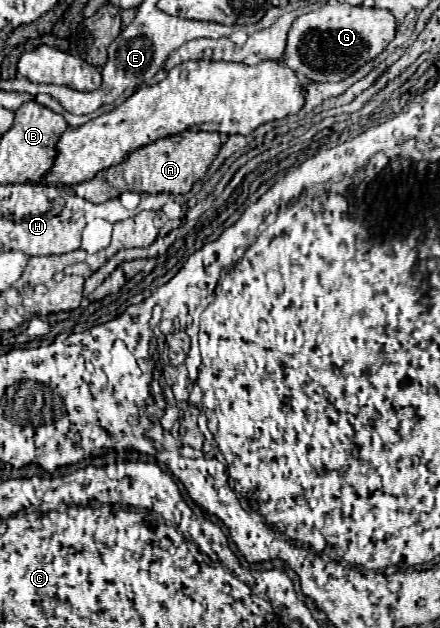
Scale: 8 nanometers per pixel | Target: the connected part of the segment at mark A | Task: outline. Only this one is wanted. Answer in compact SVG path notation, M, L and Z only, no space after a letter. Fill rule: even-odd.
M185 130L181 134L173 134L167 138L159 138L135 152L131 152L127 162L121 162L117 166L111 166L107 170L97 172L93 180L69 186L77 196L99 204L107 202L111 198L117 198L123 192L169 192L169 194L187 194L193 186L193 182L201 180L213 158L219 154L221 148L221 134L219 132L195 132Z

